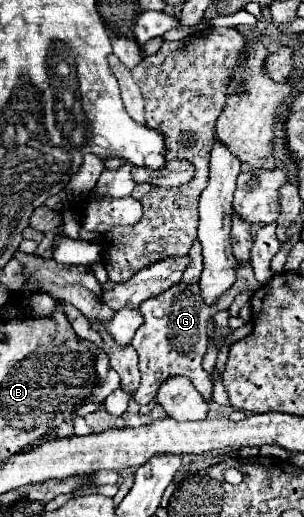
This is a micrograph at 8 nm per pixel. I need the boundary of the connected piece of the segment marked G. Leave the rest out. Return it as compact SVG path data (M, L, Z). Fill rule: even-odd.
M177 284L169 290L161 292L159 296L143 302L139 306L143 312L143 328L135 334L131 342L139 354L139 370L141 370L141 384L133 396L137 404L149 404L157 398L157 390L163 380L171 376L187 376L193 386L203 394L207 402L213 400L213 382L209 374L203 370L201 360L207 352L207 324L215 316L215 308L203 306L199 300L199 286L185 286Z

